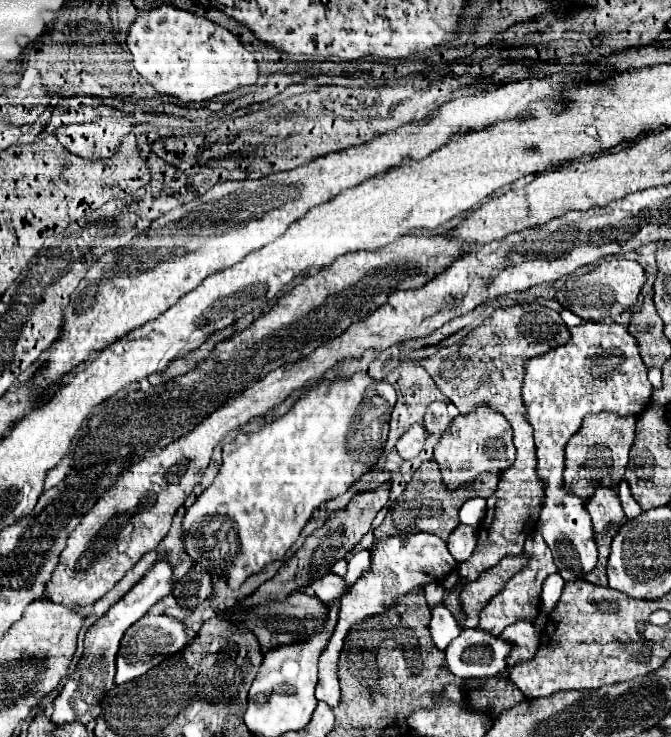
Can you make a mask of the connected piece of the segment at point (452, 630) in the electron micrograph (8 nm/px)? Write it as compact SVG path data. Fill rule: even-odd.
M444 602L436 604L430 614L432 614L432 620L430 620L432 640L440 650L444 650L462 632L462 628L456 622L456 618L452 616L452 612L444 608Z

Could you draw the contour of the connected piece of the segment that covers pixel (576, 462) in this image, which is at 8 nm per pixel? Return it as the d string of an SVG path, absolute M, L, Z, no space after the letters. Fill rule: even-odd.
M600 412L600 414L588 414L582 422L580 430L570 438L566 444L566 482L570 486L570 492L582 496L584 500L594 494L596 484L614 489L617 481L614 480L572 480L572 472L622 472L628 464L628 450L634 440L634 424L636 416L614 416L612 412Z

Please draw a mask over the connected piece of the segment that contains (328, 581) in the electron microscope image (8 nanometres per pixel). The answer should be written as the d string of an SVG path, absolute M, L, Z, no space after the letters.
M332 572L330 574L324 574L318 582L314 582L314 584L308 586L308 594L316 596L322 602L334 602L340 596L344 596L346 590L348 590L346 588L346 582L340 576L332 574Z

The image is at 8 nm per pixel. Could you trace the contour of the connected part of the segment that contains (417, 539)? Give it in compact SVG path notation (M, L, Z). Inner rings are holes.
M416 532L412 536L400 538L400 536L388 536L382 540L376 540L370 548L372 564L370 572L354 582L354 586L348 590L344 598L340 598L340 618L338 624L320 656L320 686L316 690L316 700L326 702L330 708L334 708L340 702L340 688L338 688L338 674L336 674L336 662L344 644L344 638L350 630L350 624L362 622L366 616L384 612L402 592L410 592L414 588L424 588L430 582L436 582L434 576L428 576L426 572L440 572L440 582L448 576L448 572L454 570L456 560L450 556L446 542L434 534L428 532Z

